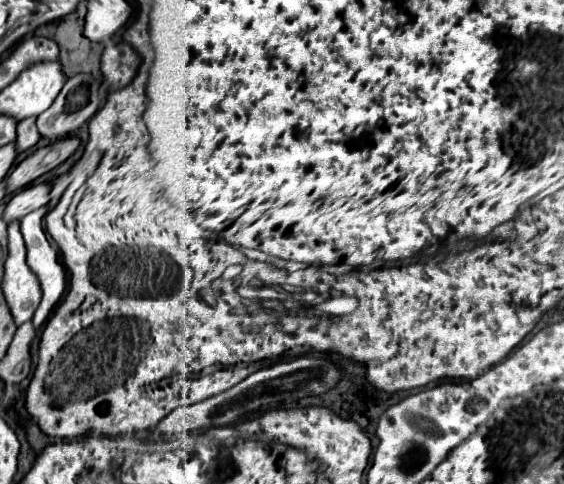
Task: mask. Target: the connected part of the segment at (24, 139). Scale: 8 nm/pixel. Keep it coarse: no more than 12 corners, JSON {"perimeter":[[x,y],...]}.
{"perimeter":[[36,117],[24,119],[16,129],[18,153],[34,147],[40,133]]}

